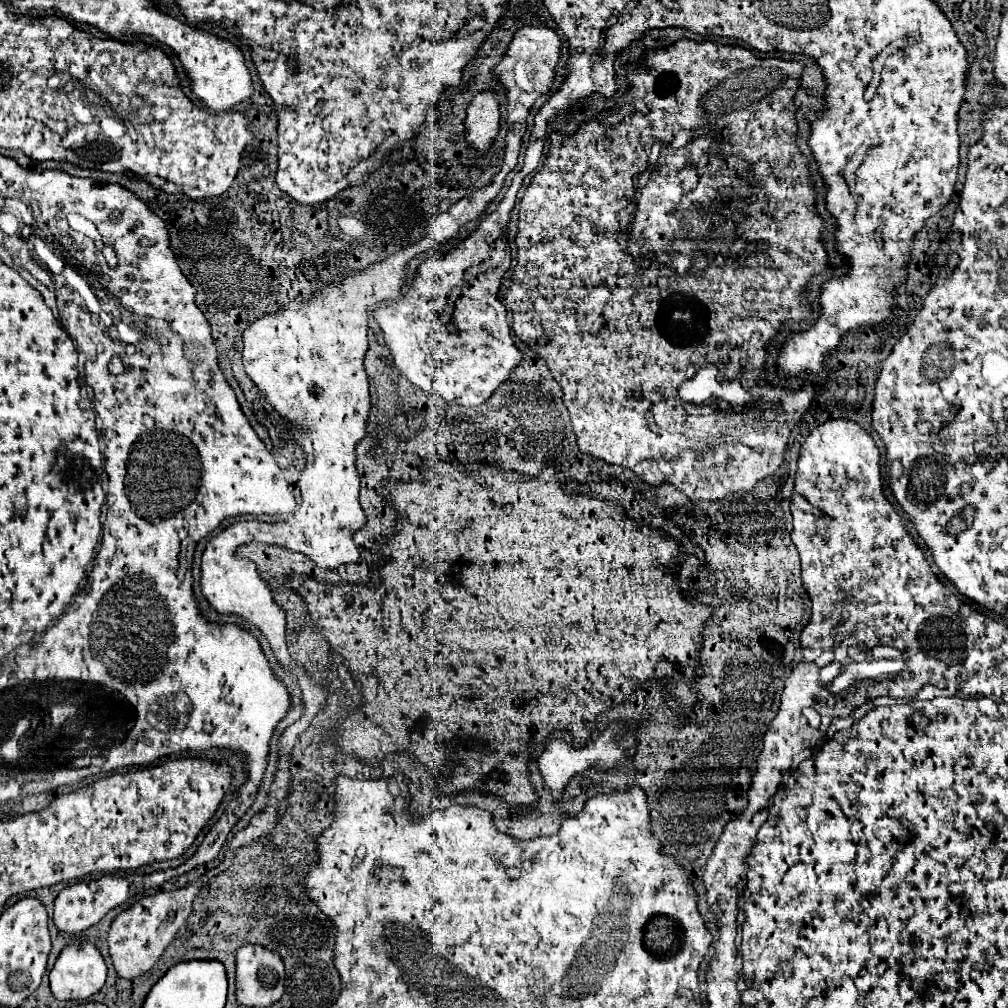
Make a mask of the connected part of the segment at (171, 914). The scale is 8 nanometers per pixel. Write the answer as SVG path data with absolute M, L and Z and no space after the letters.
M194 882L190 886L184 886L184 888L178 888L172 892L158 892L154 896L146 896L114 918L114 922L110 924L106 942L108 942L112 964L118 972L118 976L132 980L132 978L148 972L158 962L158 958L162 956L166 946L174 940L176 932L186 922L186 918L190 914L190 906L192 906L194 898L198 896L200 888L202 888L202 882Z

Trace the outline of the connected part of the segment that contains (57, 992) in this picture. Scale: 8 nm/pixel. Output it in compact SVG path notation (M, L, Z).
M94 944L66 946L50 970L50 990L58 1000L88 1000L106 980L106 964Z

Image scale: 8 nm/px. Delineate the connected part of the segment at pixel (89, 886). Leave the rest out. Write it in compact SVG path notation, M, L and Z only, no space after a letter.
M106 874L98 880L76 882L72 886L66 886L54 900L54 924L60 932L78 934L78 932L98 924L112 908L126 902L128 900L128 890L130 890L128 880L120 878L120 876L112 876L112 874Z

